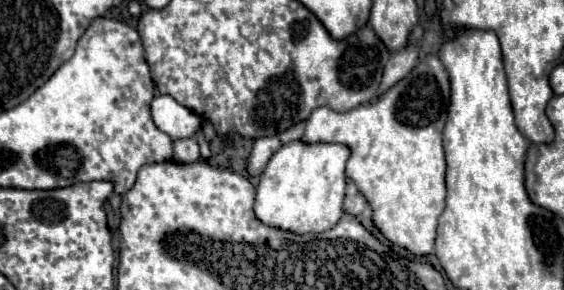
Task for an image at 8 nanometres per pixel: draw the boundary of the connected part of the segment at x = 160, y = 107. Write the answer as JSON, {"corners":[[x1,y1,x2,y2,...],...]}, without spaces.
{"corners":[[159,95,153,99,151,115,157,129,167,133,173,141,193,137,201,125,201,119,191,109,179,105,169,95]]}

